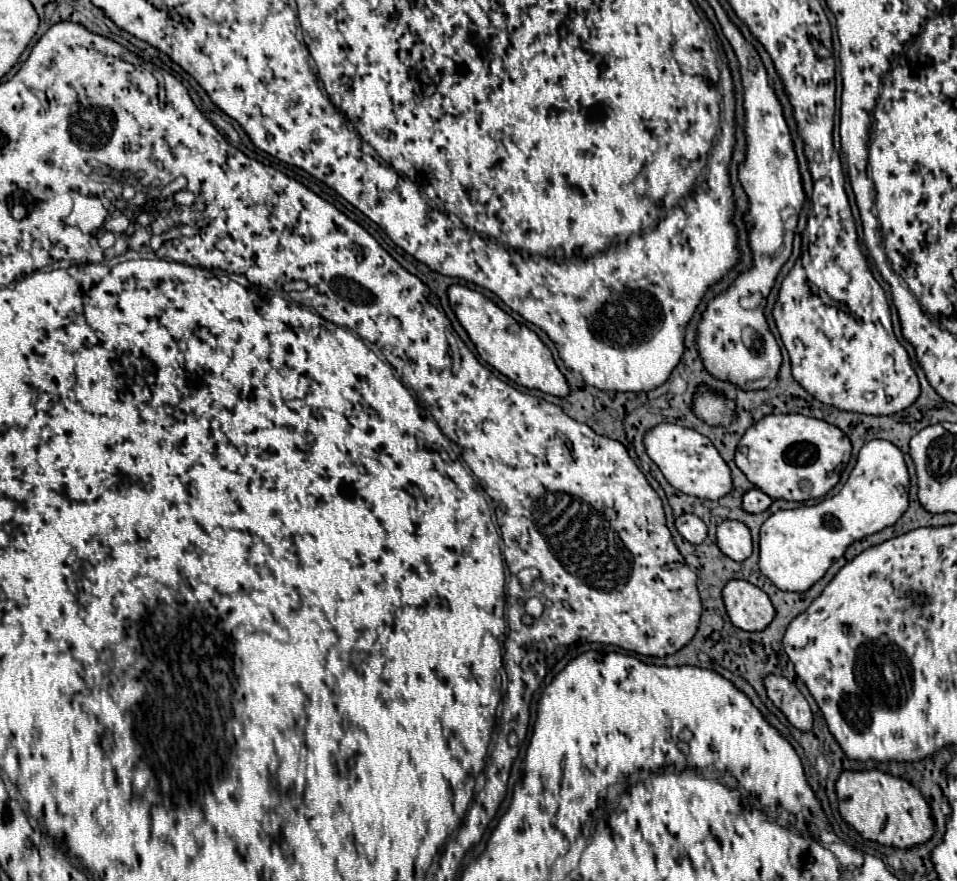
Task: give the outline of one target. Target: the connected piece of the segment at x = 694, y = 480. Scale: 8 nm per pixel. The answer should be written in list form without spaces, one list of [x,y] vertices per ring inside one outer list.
[[[660,423],[646,431],[644,447],[648,457],[660,467],[666,481],[686,495],[714,501],[724,497],[732,489],[732,477],[728,465],[722,461],[712,441],[694,429],[686,429],[672,423]]]

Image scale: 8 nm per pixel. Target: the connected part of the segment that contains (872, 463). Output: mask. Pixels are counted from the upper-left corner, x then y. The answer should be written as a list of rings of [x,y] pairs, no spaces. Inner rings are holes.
[[[868,441],[840,493],[818,505],[778,511],[764,521],[760,527],[760,571],[782,591],[810,589],[854,541],[882,531],[902,517],[908,509],[908,487],[902,451],[890,441]]]

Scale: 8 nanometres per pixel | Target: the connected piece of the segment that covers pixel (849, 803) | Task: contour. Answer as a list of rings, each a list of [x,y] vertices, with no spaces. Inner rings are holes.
[[[842,771],[836,781],[838,811],[842,819],[852,825],[864,839],[876,841],[880,845],[910,849],[928,841],[934,833],[934,821],[930,817],[930,807],[916,787],[908,781],[888,775],[884,771]]]

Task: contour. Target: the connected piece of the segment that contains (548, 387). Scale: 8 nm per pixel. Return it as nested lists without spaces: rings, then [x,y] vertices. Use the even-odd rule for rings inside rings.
[[[450,285],[448,287],[448,301],[450,307],[460,321],[460,325],[466,329],[468,337],[476,345],[480,357],[506,375],[510,381],[524,385],[528,389],[538,389],[548,395],[556,397],[566,397],[568,395],[568,385],[564,375],[558,371],[552,353],[548,347],[538,339],[534,331],[530,331],[526,325],[516,323],[510,315],[506,315],[500,307],[496,307],[490,299],[486,299],[482,293],[468,289],[464,285]]]

